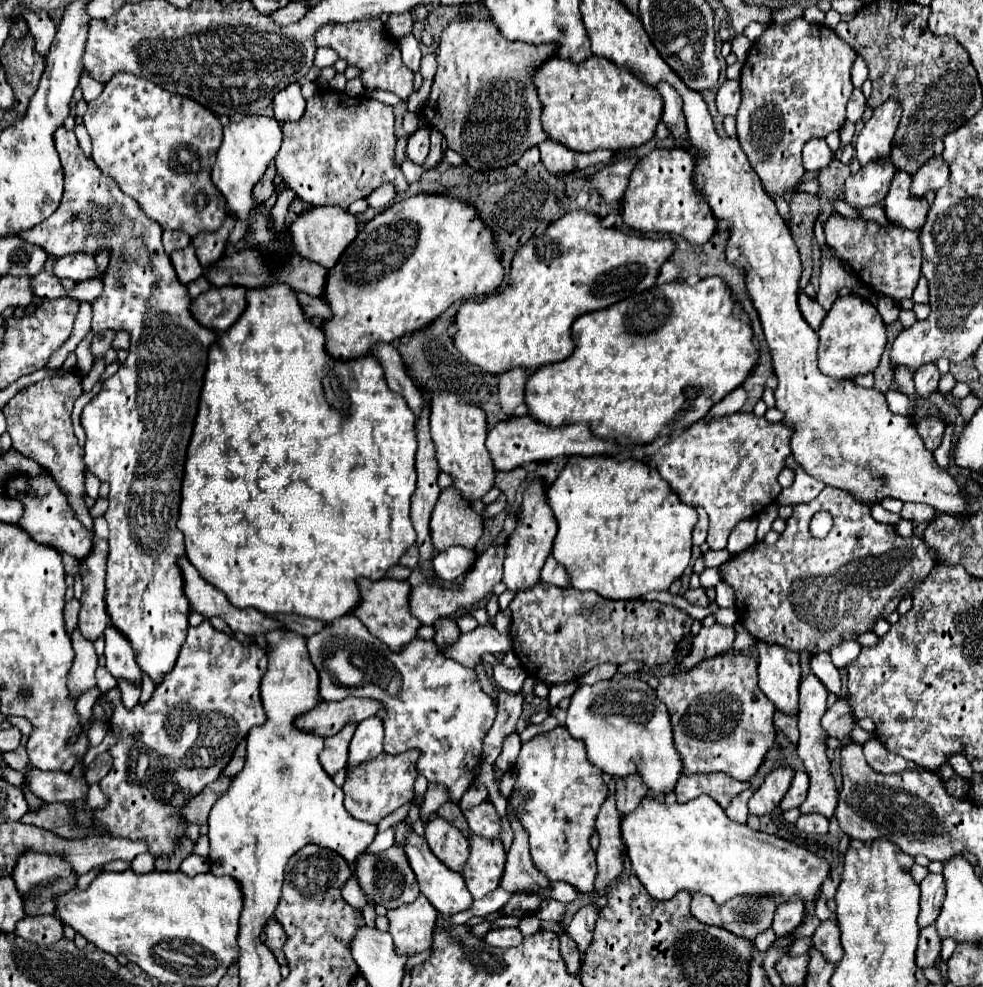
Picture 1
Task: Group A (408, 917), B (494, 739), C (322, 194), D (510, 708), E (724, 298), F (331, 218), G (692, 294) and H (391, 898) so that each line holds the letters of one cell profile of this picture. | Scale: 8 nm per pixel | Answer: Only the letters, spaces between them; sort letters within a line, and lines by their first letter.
A
B D
C
E G
F
H

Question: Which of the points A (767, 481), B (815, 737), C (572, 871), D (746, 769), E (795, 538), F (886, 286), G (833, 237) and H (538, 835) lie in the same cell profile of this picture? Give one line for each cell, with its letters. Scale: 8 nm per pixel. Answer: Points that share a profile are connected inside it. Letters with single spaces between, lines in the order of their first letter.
A
B
C H
D
E
F G

